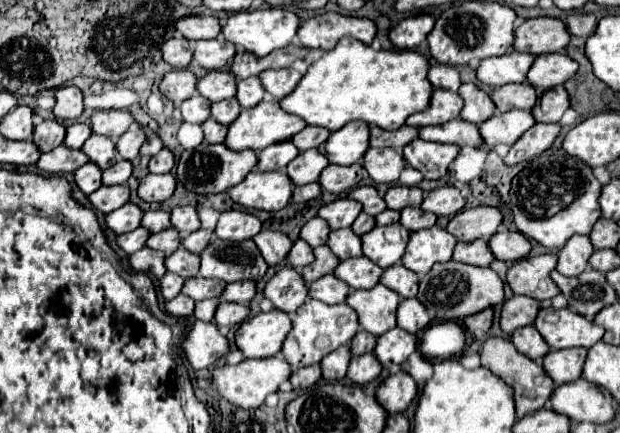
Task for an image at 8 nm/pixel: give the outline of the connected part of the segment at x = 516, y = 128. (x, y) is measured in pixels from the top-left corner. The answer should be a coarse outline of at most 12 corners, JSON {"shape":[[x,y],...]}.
{"shape":[[506,111],[480,125],[486,147],[516,143],[536,121]]}

